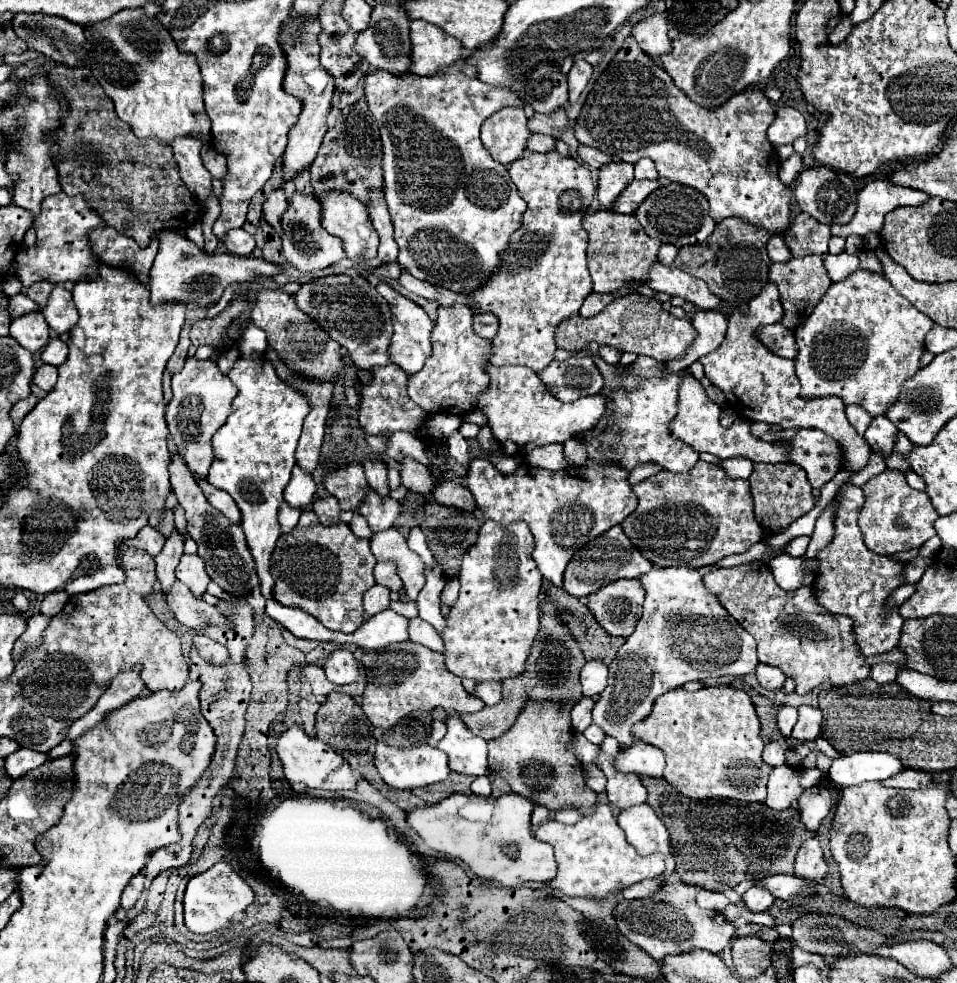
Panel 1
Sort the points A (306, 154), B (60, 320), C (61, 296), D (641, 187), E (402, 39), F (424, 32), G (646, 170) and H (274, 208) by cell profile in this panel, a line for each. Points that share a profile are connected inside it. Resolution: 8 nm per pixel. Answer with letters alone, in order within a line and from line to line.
A
B C
D
E
F
G
H

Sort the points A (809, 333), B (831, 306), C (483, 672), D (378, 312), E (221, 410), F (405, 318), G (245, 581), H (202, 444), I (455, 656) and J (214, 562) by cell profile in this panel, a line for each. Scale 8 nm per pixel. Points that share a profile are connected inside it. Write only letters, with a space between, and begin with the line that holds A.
A B
C I
D
E H
F
G J

